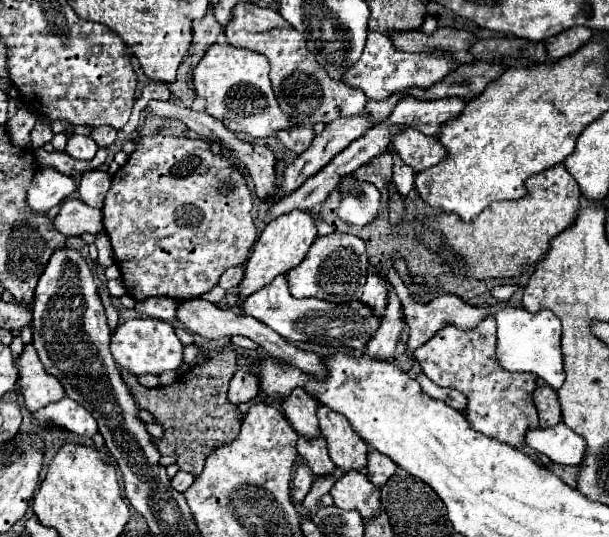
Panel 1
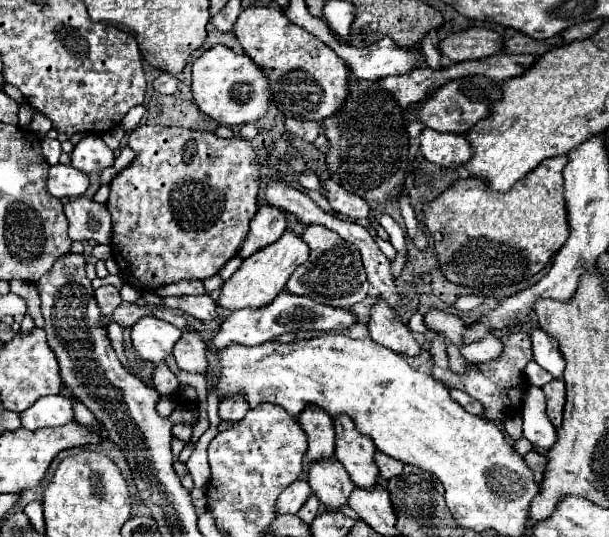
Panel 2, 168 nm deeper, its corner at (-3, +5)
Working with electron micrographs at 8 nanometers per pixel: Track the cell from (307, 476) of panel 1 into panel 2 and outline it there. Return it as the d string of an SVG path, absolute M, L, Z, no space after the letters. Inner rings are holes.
M298 479L298 481L290 483L290 487L284 489L284 493L276 501L276 513L278 515L294 515L294 513L298 513L298 509L308 501L310 495L312 495L312 489L310 489L308 481Z

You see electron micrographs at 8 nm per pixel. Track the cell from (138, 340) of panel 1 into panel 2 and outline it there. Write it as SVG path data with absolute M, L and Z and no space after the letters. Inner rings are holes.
M144 317L132 327L134 349L146 361L164 361L180 335L178 327L156 317Z

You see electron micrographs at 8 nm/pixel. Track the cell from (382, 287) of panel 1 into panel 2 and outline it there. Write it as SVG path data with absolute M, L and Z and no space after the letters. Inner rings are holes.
M376 301L376 305L372 307L368 329L372 341L384 345L386 349L408 357L416 357L422 351L422 345L418 343L414 333L394 317L392 309L384 301Z

